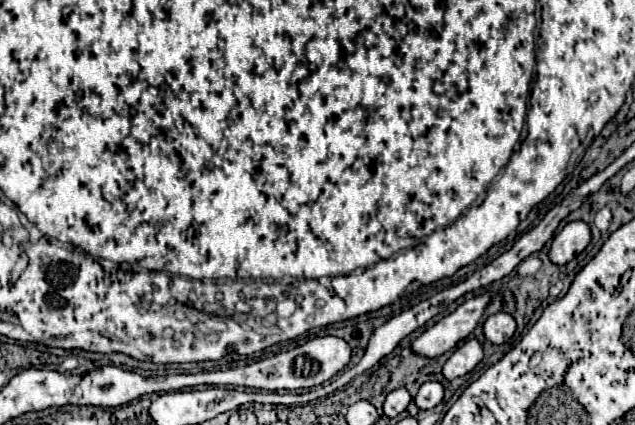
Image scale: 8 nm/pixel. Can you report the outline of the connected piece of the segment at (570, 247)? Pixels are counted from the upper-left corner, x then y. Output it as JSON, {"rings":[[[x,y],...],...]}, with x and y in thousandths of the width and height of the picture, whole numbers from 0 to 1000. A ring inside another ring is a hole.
{"rings":[[[921,520],[893,525],[871,562],[865,586],[865,609],[874,624],[896,619],[906,600],[912,600],[931,567],[931,539]]]}

